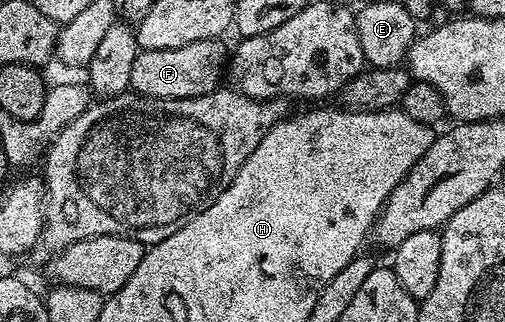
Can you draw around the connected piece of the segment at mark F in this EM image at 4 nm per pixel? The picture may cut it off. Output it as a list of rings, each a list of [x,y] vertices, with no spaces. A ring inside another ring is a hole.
[[[203,39],[195,43],[187,43],[187,47],[171,47],[167,51],[158,49],[141,49],[135,59],[135,67],[131,67],[131,79],[129,89],[140,93],[142,97],[154,97],[155,99],[187,99],[214,93],[222,84],[221,72],[227,69],[226,42],[221,39]]]

